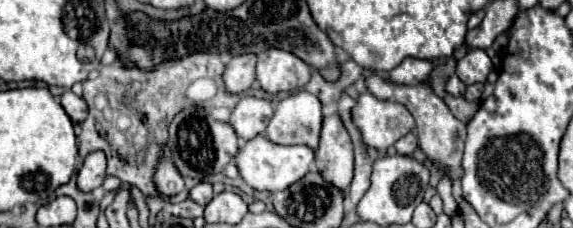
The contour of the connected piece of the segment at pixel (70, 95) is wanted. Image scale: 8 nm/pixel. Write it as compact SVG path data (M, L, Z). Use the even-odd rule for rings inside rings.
M65 91L61 95L61 105L67 111L67 115L71 117L71 121L75 121L75 123L79 123L87 117L87 103L81 97L77 97L73 91Z

